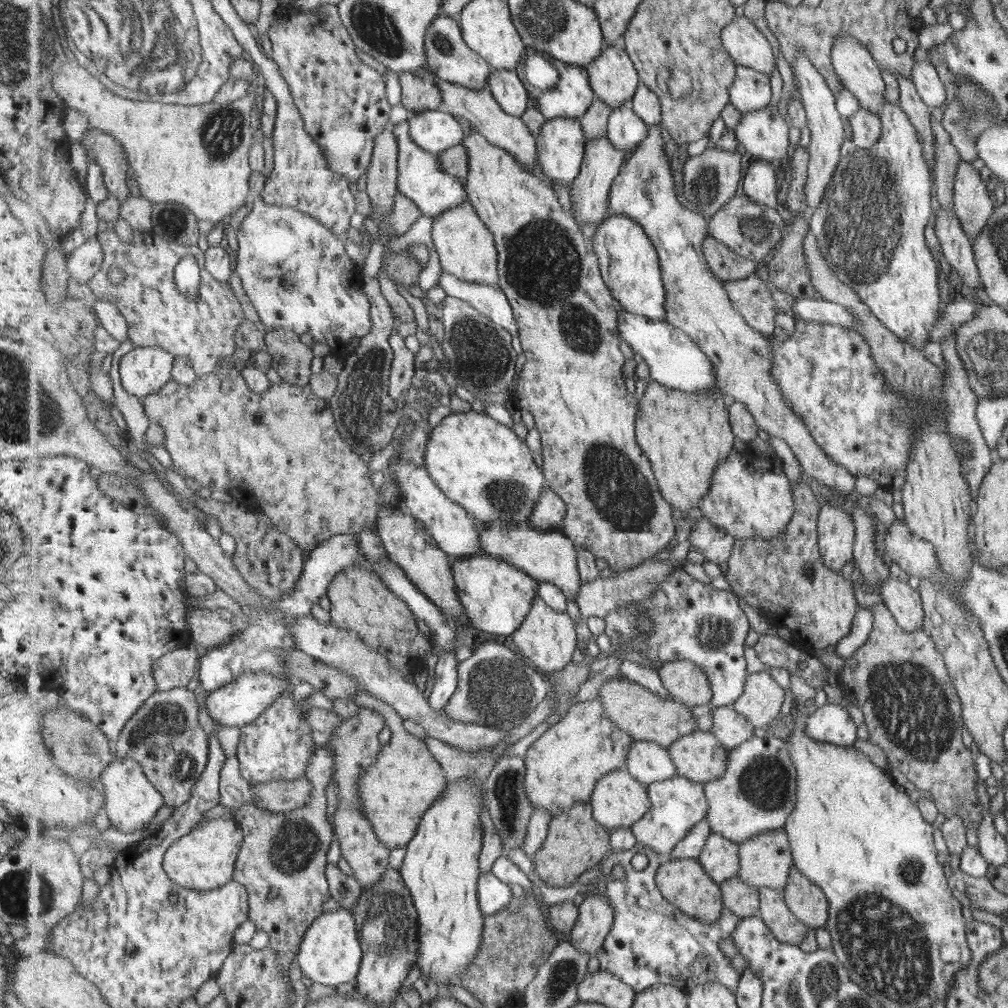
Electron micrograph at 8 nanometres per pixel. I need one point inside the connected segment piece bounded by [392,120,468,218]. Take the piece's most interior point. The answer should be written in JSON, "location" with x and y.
{"location":[420,177]}

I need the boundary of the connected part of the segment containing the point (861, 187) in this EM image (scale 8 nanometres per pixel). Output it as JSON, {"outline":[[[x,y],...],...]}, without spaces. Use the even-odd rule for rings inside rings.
{"outline":[[[885,101],[878,117],[880,135],[875,147],[857,148],[853,155],[842,157],[819,210],[811,218],[811,228],[821,246],[821,254],[837,279],[853,288],[892,334],[921,350],[928,343],[929,333],[935,329],[941,308],[939,267],[923,238],[934,206],[931,170],[925,162],[924,147],[916,127],[900,105]]]}

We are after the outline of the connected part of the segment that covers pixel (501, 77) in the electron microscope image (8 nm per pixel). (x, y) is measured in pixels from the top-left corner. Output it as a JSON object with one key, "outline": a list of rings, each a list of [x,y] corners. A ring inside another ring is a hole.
{"outline":[[[493,70],[488,88],[505,112],[522,117],[532,103],[528,87],[517,74],[517,70]]]}

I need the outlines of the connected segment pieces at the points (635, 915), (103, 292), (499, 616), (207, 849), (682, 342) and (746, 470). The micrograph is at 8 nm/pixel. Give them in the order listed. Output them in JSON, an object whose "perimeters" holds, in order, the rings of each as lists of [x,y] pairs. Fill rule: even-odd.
{"perimeters":[[[[639,842],[631,850],[612,852],[601,863],[600,874],[604,882],[598,882],[595,890],[585,894],[604,895],[616,911],[612,932],[596,953],[600,970],[615,973],[637,993],[657,984],[676,986],[689,993],[691,988],[707,982],[721,982],[735,993],[742,973],[733,966],[731,957],[721,952],[719,944],[735,932],[741,918],[727,907],[724,907],[721,918],[713,923],[686,915],[669,902],[657,887],[656,872],[661,865],[661,854]],[[639,853],[648,858],[647,866],[640,871],[635,870],[631,864],[633,856]],[[617,866],[622,866],[625,871],[625,880],[613,876]]],[[[108,229],[97,234],[101,246],[105,248],[106,257],[101,270],[90,281],[90,288],[97,298],[111,302],[128,322],[128,334],[130,341],[136,347],[160,347],[171,352],[174,356],[189,358],[197,373],[209,372],[217,368],[217,362],[221,358],[229,358],[231,354],[237,354],[237,330],[239,324],[247,318],[241,300],[237,299],[236,291],[229,282],[217,281],[206,266],[206,253],[196,246],[187,246],[178,241],[167,239],[155,232],[135,230],[132,242],[123,242],[119,236]],[[196,256],[201,265],[202,276],[202,300],[199,303],[188,300],[178,289],[175,283],[175,268],[185,257]],[[119,264],[127,268],[127,280],[121,285],[113,285],[109,282],[109,270]]],[[[480,553],[470,558],[454,559],[453,576],[457,592],[465,605],[471,624],[489,634],[509,636],[516,633],[533,608],[540,582],[513,563]]],[[[233,817],[204,821],[169,847],[164,869],[178,886],[207,892],[220,889],[234,881],[236,862],[243,845],[245,830]]],[[[619,310],[621,340],[625,340],[648,364],[653,380],[674,390],[685,393],[707,392],[720,390],[713,361],[709,355],[689,337],[683,330],[676,328],[667,320],[654,321],[643,315],[635,315],[625,310]]],[[[733,450],[729,458],[717,466],[709,494],[701,500],[699,508],[705,518],[736,538],[777,538],[785,534],[795,516],[796,502],[793,498],[792,483],[781,464],[765,458],[745,456],[742,451]]]]}

